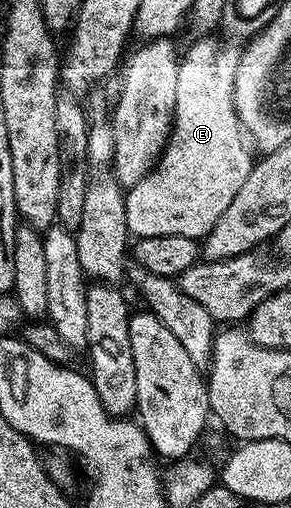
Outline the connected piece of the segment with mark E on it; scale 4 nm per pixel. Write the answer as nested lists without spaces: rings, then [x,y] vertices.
[[[196,39],[188,50],[183,50],[178,61],[178,99],[176,115],[172,119],[172,134],[163,155],[152,169],[137,185],[127,190],[126,223],[133,238],[157,237],[158,235],[186,235],[203,239],[222,219],[222,211],[230,207],[234,195],[246,183],[254,164],[253,146],[244,132],[244,125],[238,119],[234,107],[234,79],[238,71],[240,53],[227,49],[220,41]]]

